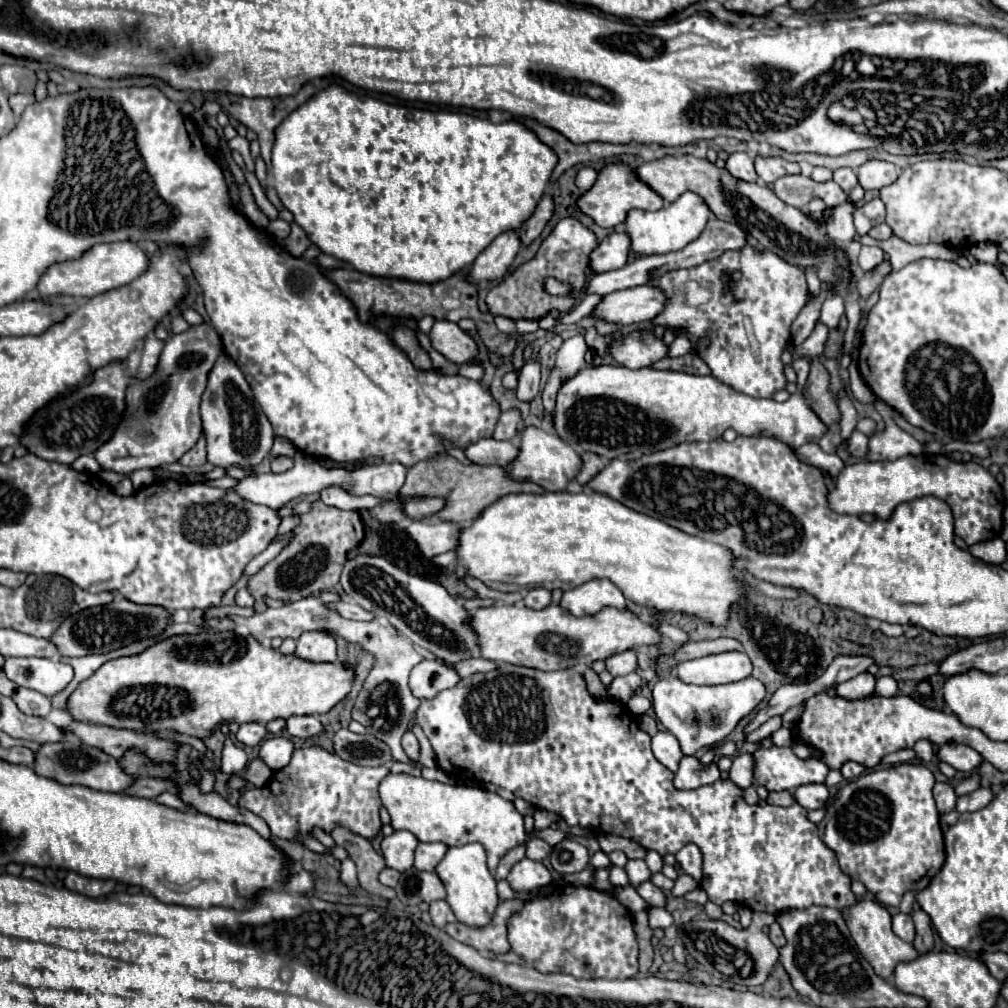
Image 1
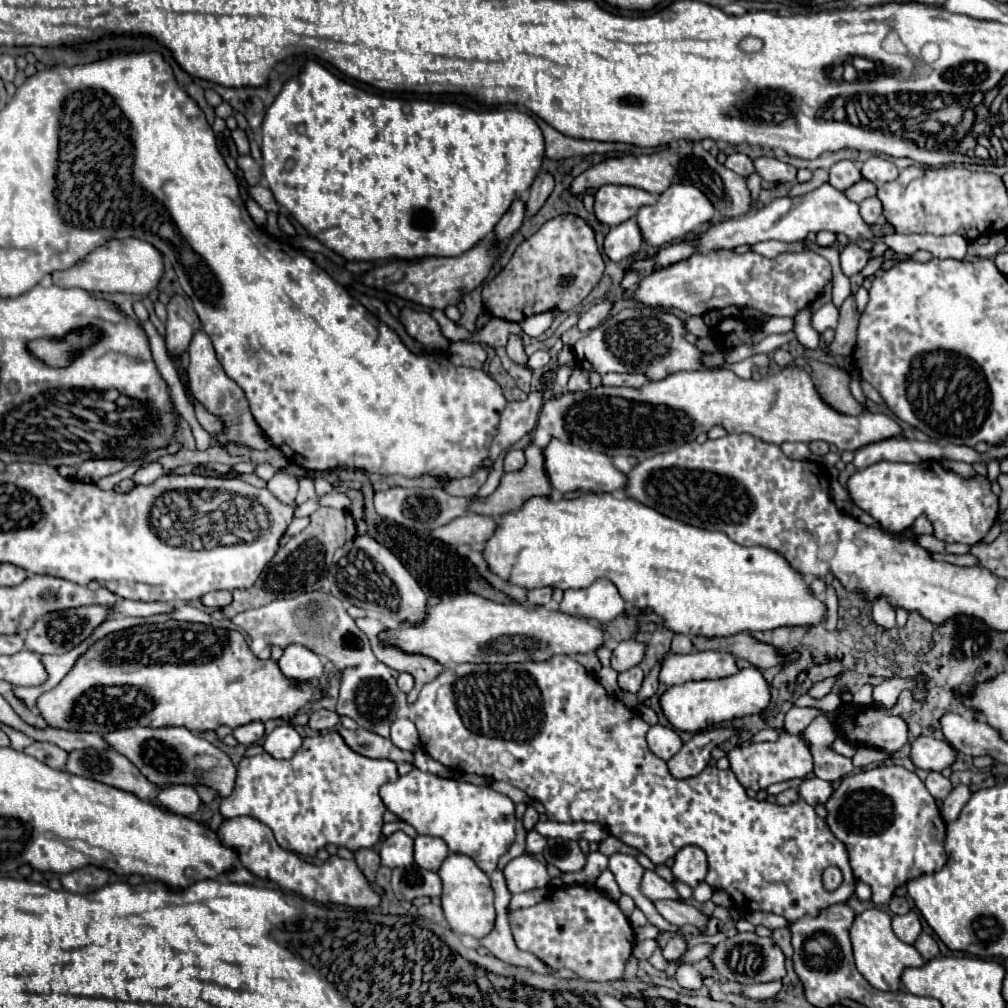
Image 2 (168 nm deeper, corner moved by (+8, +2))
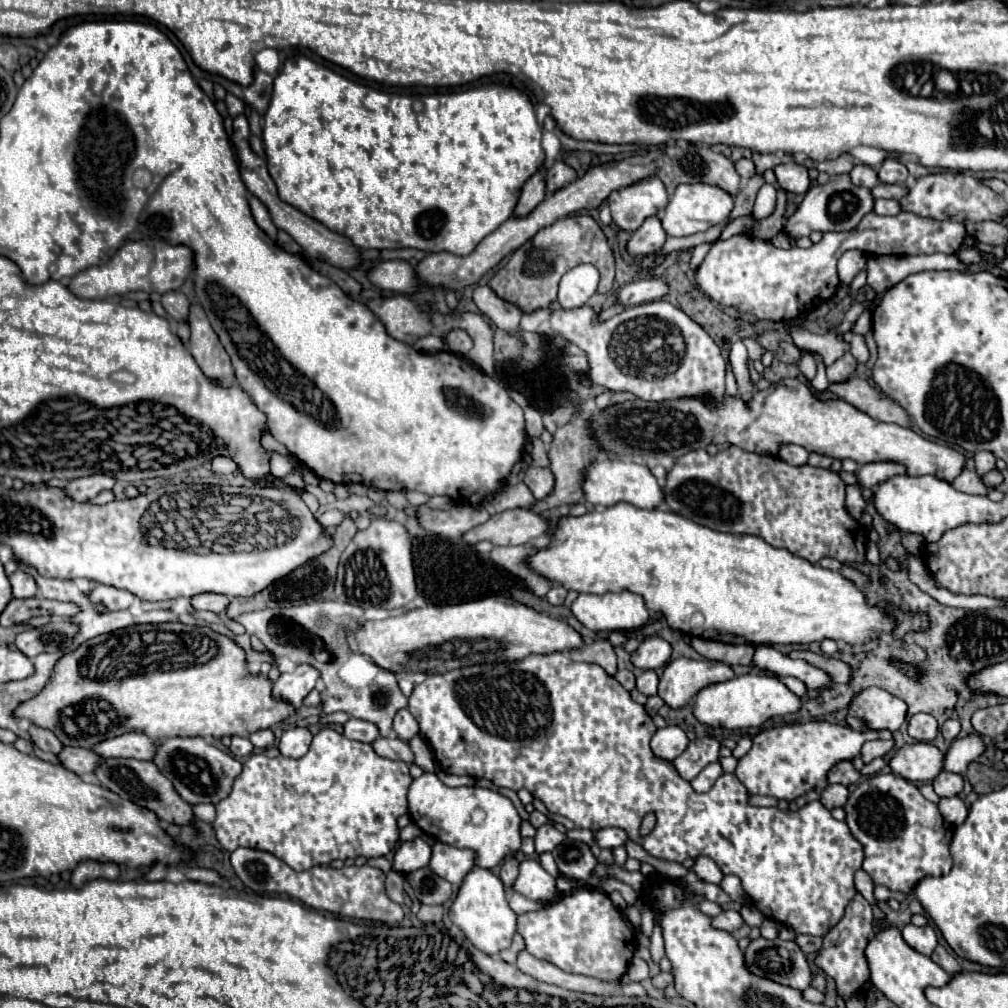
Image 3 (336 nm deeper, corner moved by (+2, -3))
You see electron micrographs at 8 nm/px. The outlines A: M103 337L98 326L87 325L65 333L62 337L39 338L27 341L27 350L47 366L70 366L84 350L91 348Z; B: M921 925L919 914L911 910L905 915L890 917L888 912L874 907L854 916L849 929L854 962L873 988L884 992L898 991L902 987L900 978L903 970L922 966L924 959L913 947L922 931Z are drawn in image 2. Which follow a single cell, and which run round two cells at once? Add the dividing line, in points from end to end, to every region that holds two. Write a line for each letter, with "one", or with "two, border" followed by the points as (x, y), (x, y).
A: one
B: two, border (892, 917), (892, 931), (902, 941), (912, 945)

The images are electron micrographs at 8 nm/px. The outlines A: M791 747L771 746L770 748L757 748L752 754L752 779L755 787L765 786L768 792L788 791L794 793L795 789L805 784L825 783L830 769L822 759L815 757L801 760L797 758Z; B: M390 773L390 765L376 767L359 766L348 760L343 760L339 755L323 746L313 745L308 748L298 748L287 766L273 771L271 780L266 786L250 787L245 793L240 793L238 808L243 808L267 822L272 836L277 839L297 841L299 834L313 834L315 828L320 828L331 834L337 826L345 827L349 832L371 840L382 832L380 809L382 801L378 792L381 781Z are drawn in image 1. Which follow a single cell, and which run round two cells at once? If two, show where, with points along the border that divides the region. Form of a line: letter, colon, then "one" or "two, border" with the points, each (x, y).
A: one
B: one

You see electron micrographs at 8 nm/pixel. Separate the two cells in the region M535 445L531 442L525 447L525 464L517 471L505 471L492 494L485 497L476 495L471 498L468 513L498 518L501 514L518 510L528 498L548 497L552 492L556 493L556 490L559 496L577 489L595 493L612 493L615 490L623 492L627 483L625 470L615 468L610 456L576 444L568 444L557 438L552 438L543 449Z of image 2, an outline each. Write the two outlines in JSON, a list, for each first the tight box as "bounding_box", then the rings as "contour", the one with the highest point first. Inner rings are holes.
[{"bounding_box":[542,438,627,496],"contour":[[[552,438],[547,446],[543,447],[542,453],[545,475],[549,479],[552,492],[556,493],[557,490],[559,496],[577,489],[595,493],[612,493],[616,490],[621,493],[627,483],[625,470],[615,468],[610,456],[596,450],[589,450]]]},{"bounding_box":[468,442,552,518],"contour":[[[531,442],[525,447],[525,464],[517,471],[505,471],[500,478],[496,490],[493,491],[492,494],[485,497],[476,495],[471,498],[471,501],[468,504],[468,513],[498,518],[501,514],[510,513],[512,510],[518,510],[528,498],[551,496],[552,489],[549,479],[547,479],[547,475],[545,475],[542,449],[535,445],[535,443]]]}]

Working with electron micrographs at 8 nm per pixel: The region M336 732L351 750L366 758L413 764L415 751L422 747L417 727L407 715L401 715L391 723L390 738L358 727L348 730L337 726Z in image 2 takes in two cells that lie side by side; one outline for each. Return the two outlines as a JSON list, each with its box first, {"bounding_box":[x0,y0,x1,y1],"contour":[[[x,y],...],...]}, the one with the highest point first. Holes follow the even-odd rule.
[{"bounding_box":[390,715,422,753],"contour":[[[401,715],[391,723],[390,740],[397,748],[411,753],[422,747],[417,727],[407,715]]]},{"bounding_box":[336,726,414,764],"contour":[[[337,726],[336,732],[343,738],[347,746],[351,747],[351,750],[366,756],[366,758],[413,764],[414,753],[397,748],[390,738],[383,738],[379,734],[358,727],[355,730],[348,730]]]}]

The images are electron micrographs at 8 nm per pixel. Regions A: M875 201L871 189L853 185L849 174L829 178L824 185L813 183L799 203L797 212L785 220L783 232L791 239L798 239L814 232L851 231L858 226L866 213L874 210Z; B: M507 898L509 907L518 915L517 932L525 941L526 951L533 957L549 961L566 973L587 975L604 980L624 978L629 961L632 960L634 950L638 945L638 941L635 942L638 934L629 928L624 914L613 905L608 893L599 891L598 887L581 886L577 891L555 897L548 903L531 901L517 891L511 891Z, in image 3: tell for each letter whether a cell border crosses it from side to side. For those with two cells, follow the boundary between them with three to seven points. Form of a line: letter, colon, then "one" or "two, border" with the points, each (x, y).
A: one
B: two, border (545, 903), (537, 909), (522, 912), (518, 915)

